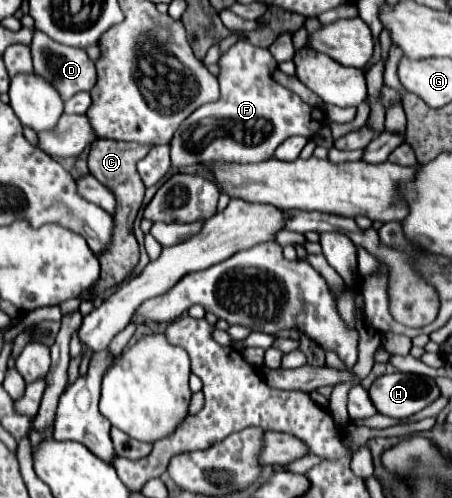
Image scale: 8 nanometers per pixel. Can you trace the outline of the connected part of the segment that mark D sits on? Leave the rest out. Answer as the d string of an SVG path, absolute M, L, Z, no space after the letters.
M35 30L33 42L31 42L31 56L33 56L35 74L39 74L41 78L47 78L47 82L51 82L51 86L55 86L55 90L59 90L59 96L63 98L63 102L67 98L75 96L77 92L91 90L97 82L95 64L87 56L85 50L79 50L79 48L73 48L73 46L63 46L59 42L47 38L47 34L43 34L39 30Z

